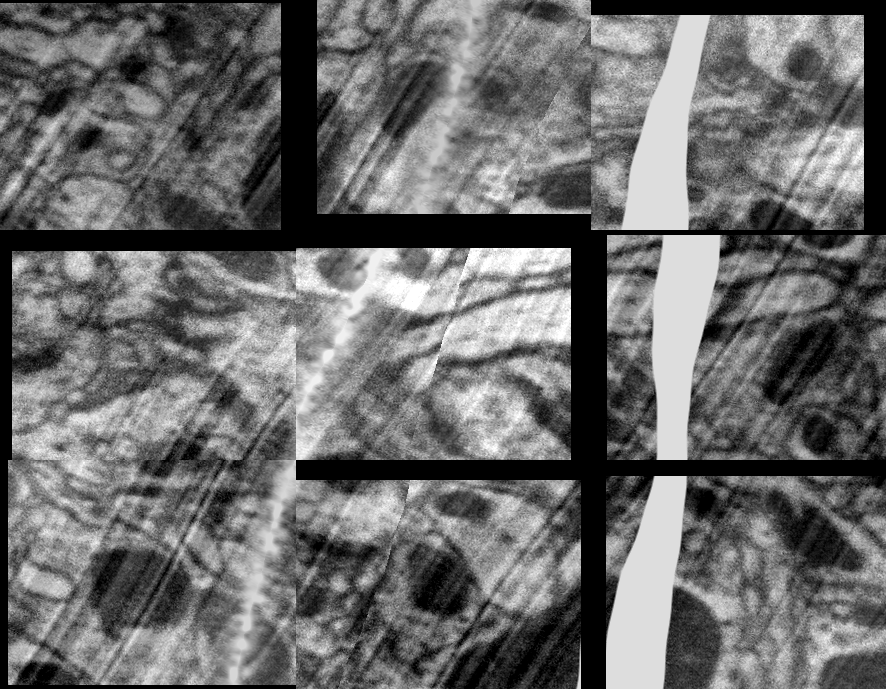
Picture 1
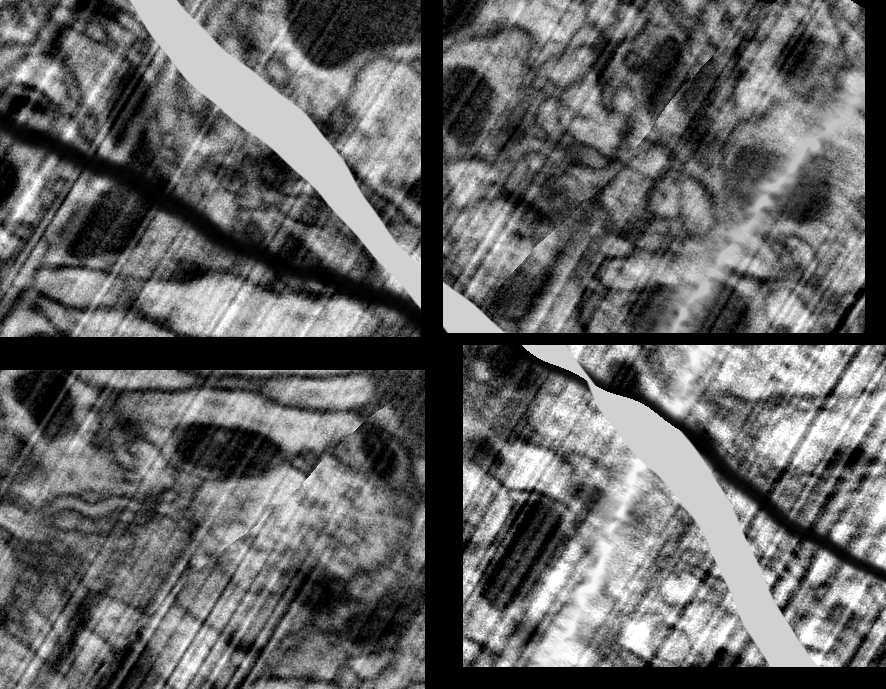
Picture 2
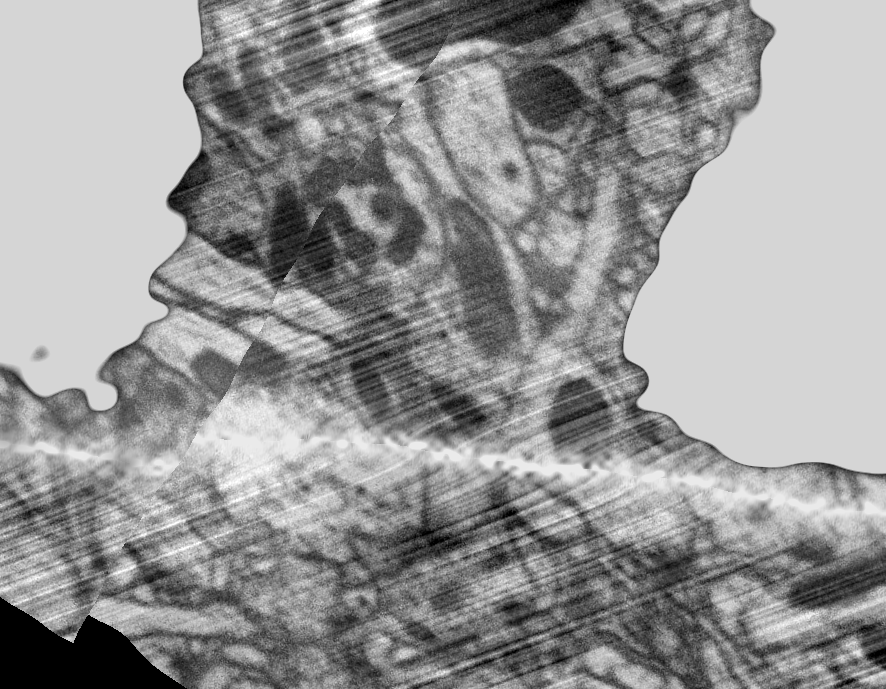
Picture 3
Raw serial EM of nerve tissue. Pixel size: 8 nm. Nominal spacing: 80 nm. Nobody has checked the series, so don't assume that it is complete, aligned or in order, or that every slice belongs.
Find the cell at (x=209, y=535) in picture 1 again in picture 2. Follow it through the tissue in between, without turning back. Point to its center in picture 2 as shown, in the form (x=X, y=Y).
(x=696, y=210)

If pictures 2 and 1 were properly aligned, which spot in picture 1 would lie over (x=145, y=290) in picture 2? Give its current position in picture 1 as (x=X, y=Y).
(x=751, y=304)

